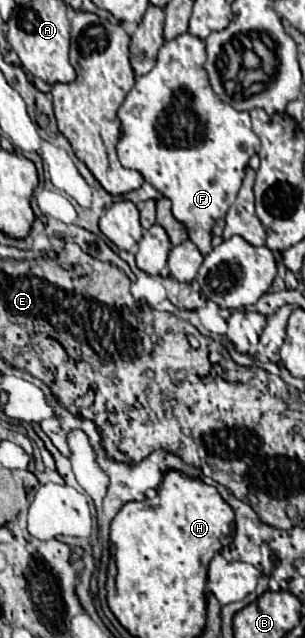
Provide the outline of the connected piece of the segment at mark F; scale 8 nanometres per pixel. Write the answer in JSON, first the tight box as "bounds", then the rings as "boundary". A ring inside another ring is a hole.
{"bounds":[117,33,259,255],"boundary":[[[183,33],[183,35],[179,35],[179,39],[165,41],[163,47],[159,49],[155,67],[153,67],[147,75],[137,77],[135,87],[127,93],[123,105],[119,107],[119,117],[121,117],[121,123],[123,123],[123,137],[121,137],[119,145],[117,145],[117,155],[119,155],[121,165],[123,165],[123,167],[129,167],[129,169],[137,169],[137,171],[145,177],[147,183],[151,183],[157,191],[161,191],[165,197],[171,199],[175,219],[187,225],[189,239],[199,247],[199,251],[201,251],[203,255],[207,255],[207,253],[211,251],[211,227],[213,227],[213,223],[215,223],[219,217],[225,217],[227,209],[231,207],[231,203],[233,203],[235,197],[237,197],[237,191],[239,191],[241,181],[243,181],[243,175],[245,175],[245,167],[247,167],[251,155],[255,155],[255,153],[259,151],[259,137],[257,137],[257,135],[253,133],[253,129],[251,129],[249,113],[247,113],[247,111],[235,111],[229,103],[223,103],[223,101],[213,93],[213,89],[211,89],[211,85],[209,85],[209,79],[207,79],[207,71],[205,71],[205,67],[203,67],[205,59],[207,59],[205,41],[201,41],[199,37],[195,37],[195,35],[191,35],[191,33]],[[137,105],[141,105],[143,109],[141,109],[141,115],[139,115],[139,117],[133,117],[133,115],[131,115],[131,109],[135,109]]]}

